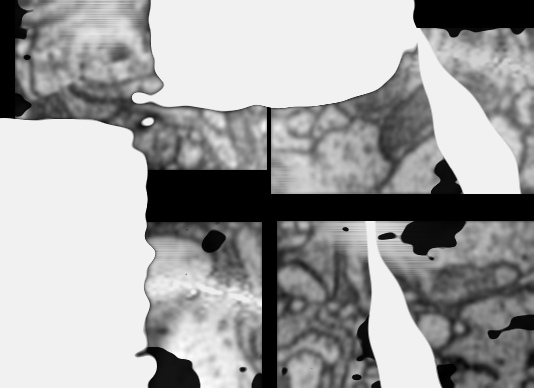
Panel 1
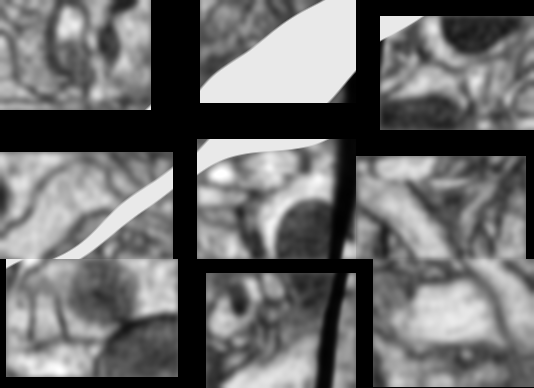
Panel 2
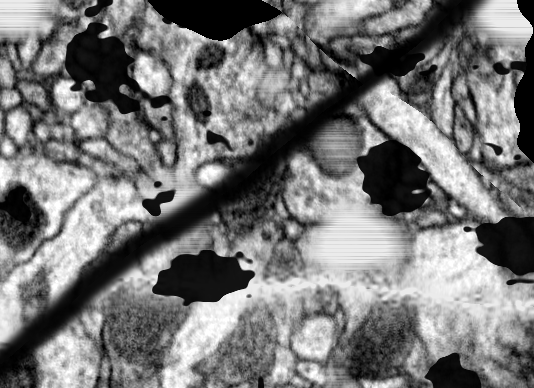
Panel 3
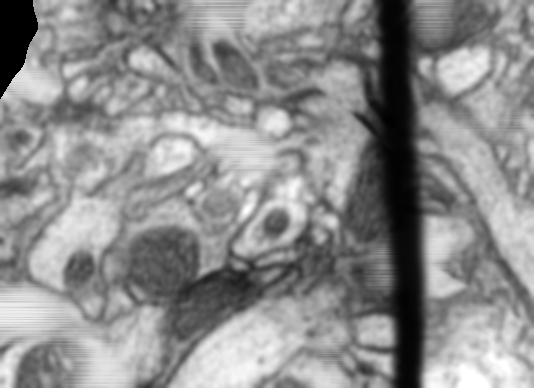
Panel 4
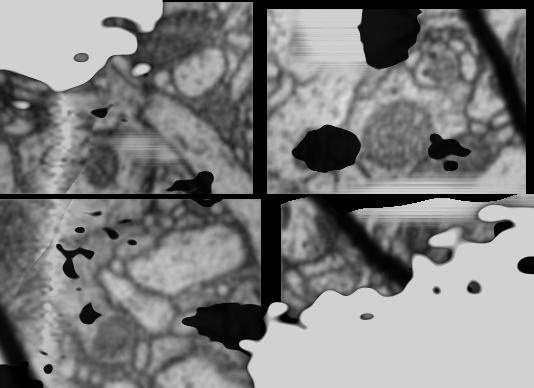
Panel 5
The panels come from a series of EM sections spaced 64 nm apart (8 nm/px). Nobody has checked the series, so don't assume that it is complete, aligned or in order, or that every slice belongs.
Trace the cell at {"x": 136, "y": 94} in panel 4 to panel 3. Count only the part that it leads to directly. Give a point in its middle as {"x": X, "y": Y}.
{"x": 88, "y": 123}

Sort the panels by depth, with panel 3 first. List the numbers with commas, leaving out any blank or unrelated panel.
3, 2, 5, 4, 1

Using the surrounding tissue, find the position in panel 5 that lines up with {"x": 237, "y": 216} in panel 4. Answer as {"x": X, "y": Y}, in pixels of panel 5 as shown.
{"x": 462, "y": 79}

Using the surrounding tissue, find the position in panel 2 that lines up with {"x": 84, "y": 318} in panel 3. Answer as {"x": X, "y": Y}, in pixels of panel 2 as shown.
{"x": 79, "y": 350}

